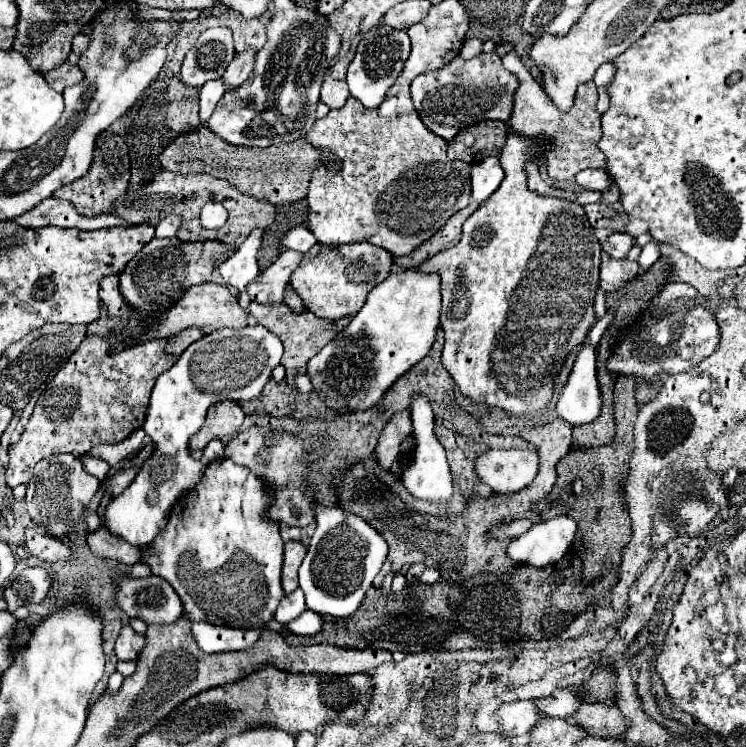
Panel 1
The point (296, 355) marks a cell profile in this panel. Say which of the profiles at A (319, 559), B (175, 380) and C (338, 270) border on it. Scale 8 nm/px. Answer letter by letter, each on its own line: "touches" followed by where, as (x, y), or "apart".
A: apart
B: touches (278, 339)
C: touches (318, 316)

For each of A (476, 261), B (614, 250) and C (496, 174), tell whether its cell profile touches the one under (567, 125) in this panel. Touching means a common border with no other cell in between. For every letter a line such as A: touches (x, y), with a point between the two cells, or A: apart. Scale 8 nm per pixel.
A: touches (530, 140)
B: apart
C: apart

